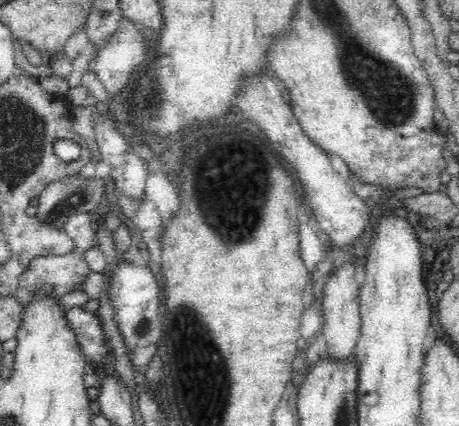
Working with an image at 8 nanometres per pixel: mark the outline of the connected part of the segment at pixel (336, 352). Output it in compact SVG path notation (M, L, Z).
M346 262L338 272L329 275L322 298L323 323L320 333L326 339L328 357L334 361L345 361L354 356L361 333L361 314L359 311L359 287L355 278L355 267Z

